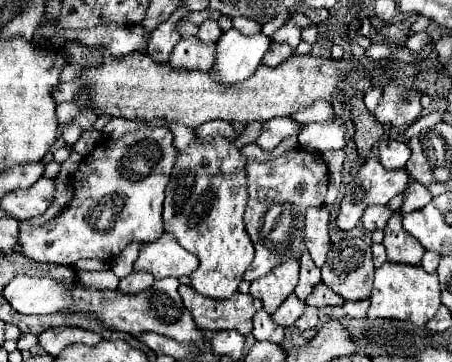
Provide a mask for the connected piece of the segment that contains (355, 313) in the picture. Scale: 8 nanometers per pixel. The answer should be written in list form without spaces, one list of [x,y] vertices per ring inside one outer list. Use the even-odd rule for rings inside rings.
[[[363,299],[363,301],[345,301],[343,307],[345,307],[349,317],[367,317],[369,299]]]

